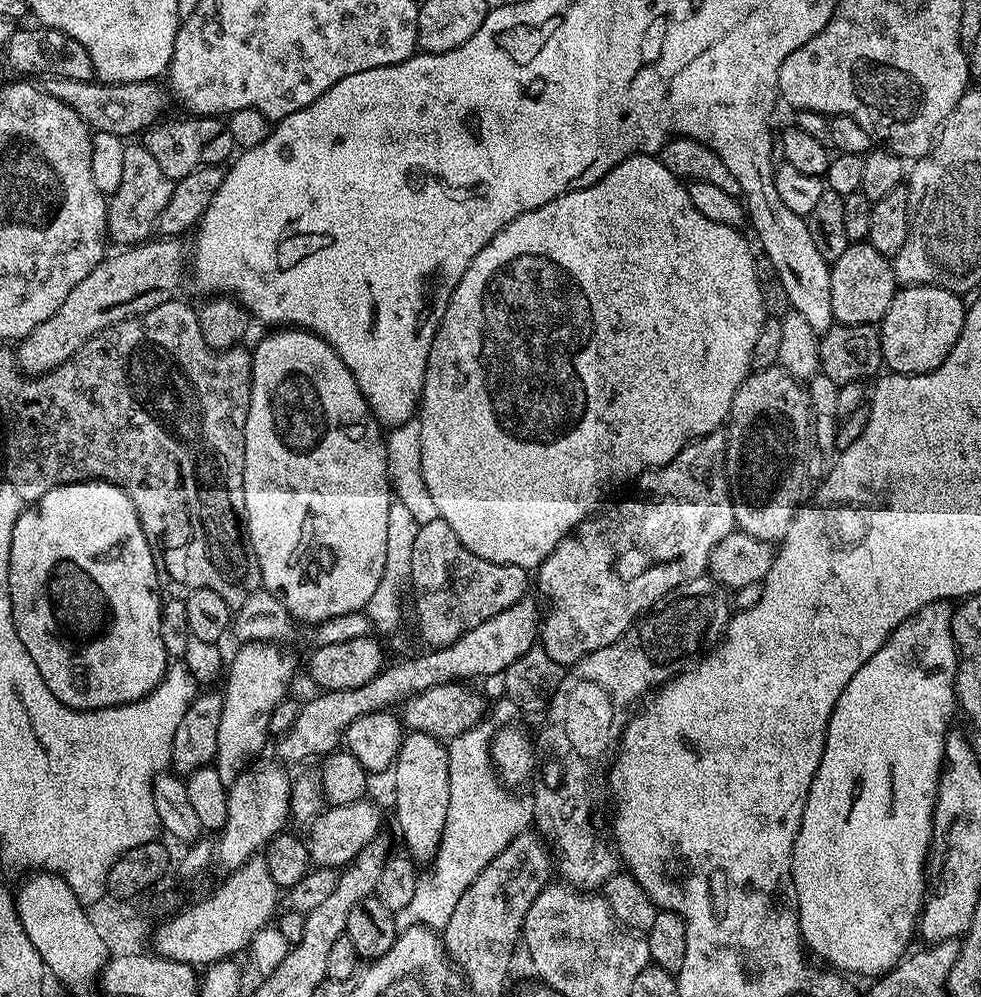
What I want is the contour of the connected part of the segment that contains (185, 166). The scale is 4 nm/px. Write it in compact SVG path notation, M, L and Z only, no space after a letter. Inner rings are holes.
M192 116L184 119L188 120L180 120L177 124L157 122L142 136L144 148L150 150L150 155L158 162L158 166L162 166L162 174L166 174L173 182L186 178L186 174L199 168L223 165L223 160L227 161L234 152L227 123L223 119L210 116Z

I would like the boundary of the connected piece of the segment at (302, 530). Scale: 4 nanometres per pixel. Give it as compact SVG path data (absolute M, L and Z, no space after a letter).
M298 328L272 330L257 342L252 354L252 397L244 427L244 497L246 498L246 535L258 558L260 579L266 582L267 590L282 602L292 619L301 625L315 626L324 620L338 618L342 614L364 612L366 602L374 595L378 582L382 582L382 570L386 566L386 518L394 501L387 476L387 450L382 425L370 410L354 374L346 370L346 362L338 358L336 351L321 336Z

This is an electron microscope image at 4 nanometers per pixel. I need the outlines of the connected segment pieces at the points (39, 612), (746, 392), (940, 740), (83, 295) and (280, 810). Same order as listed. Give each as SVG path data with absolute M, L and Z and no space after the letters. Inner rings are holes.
M85 480L79 484L58 486L42 498L31 501L21 512L18 522L14 522L14 534L10 538L10 566L8 567L8 593L12 603L12 621L14 630L26 646L26 654L34 658L34 666L38 666L38 674L42 674L42 682L50 686L50 694L58 698L67 708L77 710L95 710L97 708L113 708L119 704L129 704L149 696L160 684L165 670L170 666L170 657L164 645L162 634L162 596L156 593L158 573L156 560L152 557L150 546L146 542L146 534L138 522L138 514L134 510L134 502L117 484L109 484L107 480Z
M756 368L738 386L726 421L726 474L739 531L759 540L783 540L808 480L810 409L808 392L785 368Z
M948 602L927 604L922 606L913 616L906 618L890 634L890 638L846 682L846 690L838 698L834 710L830 714L826 742L822 750L822 762L814 774L814 782L810 782L810 790L806 798L806 810L802 814L802 826L798 830L798 838L794 842L792 855L792 890L798 898L800 911L800 934L807 951L821 956L825 965L844 974L853 972L856 976L879 978L885 972L896 967L909 951L908 943L918 932L918 921L926 899L926 865L930 860L932 846L932 815L936 805L936 791L940 781L940 770L944 766L944 737L950 731L948 719L957 715L956 703L956 662L958 649L952 637L953 605Z
M152 238L135 246L125 247L117 256L105 255L100 264L94 266L94 270L90 270L90 274L86 274L86 278L82 278L82 282L78 282L74 290L70 290L70 294L66 294L58 310L50 314L46 322L34 326L34 330L30 330L30 334L19 341L17 348L20 349L14 352L14 359L20 371L26 376L43 376L45 372L52 372L62 366L62 362L72 359L72 355L91 336L96 336L102 330L128 320L131 316L146 314L154 310L154 306L162 306L167 300L173 299L179 293L176 291L180 288L184 272L186 276L186 248L180 243L176 238Z
M258 758L253 761L252 765L246 769L242 774L234 780L232 784L227 787L227 814L226 822L219 831L220 842L216 844L216 856L221 860L227 871L236 871L248 859L251 859L258 851L261 851L265 844L276 835L279 835L285 828L283 828L286 820L291 815L291 801L292 801L292 778L288 776L288 771L278 760L269 758Z

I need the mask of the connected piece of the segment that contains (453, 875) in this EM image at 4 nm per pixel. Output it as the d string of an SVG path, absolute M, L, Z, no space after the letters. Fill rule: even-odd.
M501 698L496 705L473 728L468 728L447 743L447 765L450 775L450 805L446 814L439 848L429 868L420 876L418 886L409 905L396 912L397 931L410 926L423 924L433 930L442 930L450 922L458 898L470 890L470 882L486 870L486 866L518 834L533 827L532 805L527 799L519 800L511 796L509 789L502 783L497 769L492 763L492 737L501 728L511 725L518 715L517 704Z

